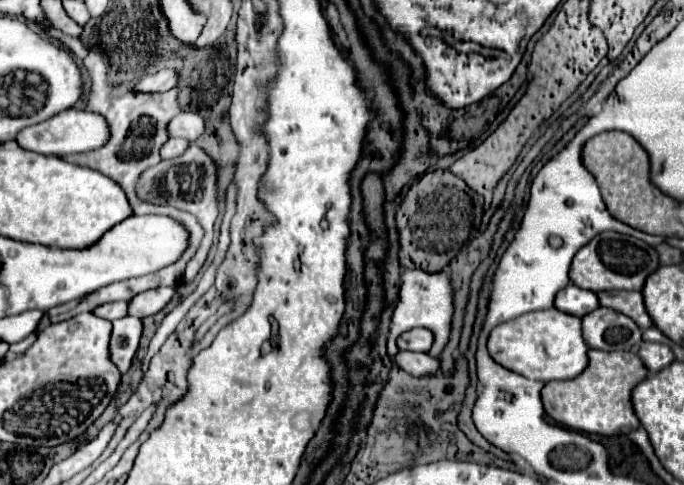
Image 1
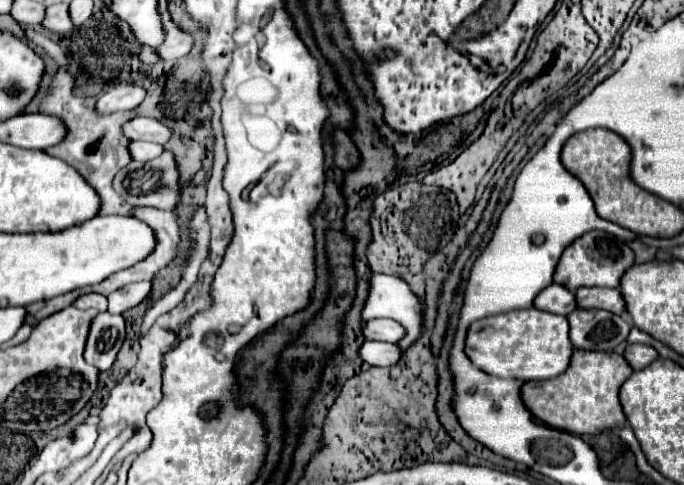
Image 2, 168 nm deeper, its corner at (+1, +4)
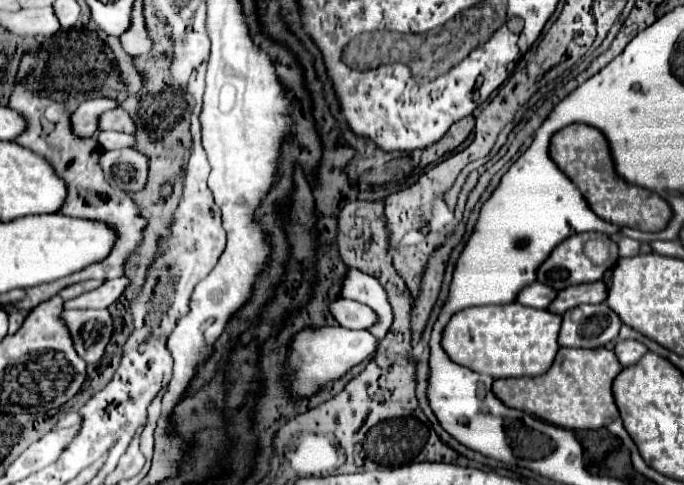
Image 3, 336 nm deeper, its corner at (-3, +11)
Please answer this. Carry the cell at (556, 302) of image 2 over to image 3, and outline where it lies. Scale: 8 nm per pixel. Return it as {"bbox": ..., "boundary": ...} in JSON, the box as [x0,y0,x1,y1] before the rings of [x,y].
{"bbox":[517,282,557,308],"boundary":[[[535,282],[531,286],[527,286],[525,290],[519,292],[517,302],[523,306],[531,306],[531,308],[549,308],[549,304],[557,298],[557,290],[543,284],[543,282]]]}

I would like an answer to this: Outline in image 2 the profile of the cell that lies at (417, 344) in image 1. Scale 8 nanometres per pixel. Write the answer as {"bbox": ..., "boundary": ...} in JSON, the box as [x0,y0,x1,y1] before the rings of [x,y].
{"bbox":[361,319,405,343],"boundary":[[[371,319],[371,321],[363,321],[361,331],[363,331],[365,339],[389,341],[389,343],[397,343],[405,335],[403,327],[399,323],[395,323],[393,319]]]}

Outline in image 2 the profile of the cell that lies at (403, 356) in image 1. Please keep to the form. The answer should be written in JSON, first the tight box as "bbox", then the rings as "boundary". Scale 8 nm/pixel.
{"bbox":[357,341,401,367],"boundary":[[[363,341],[357,353],[365,363],[375,367],[391,367],[401,357],[401,349],[395,343],[383,343],[383,341]]]}

